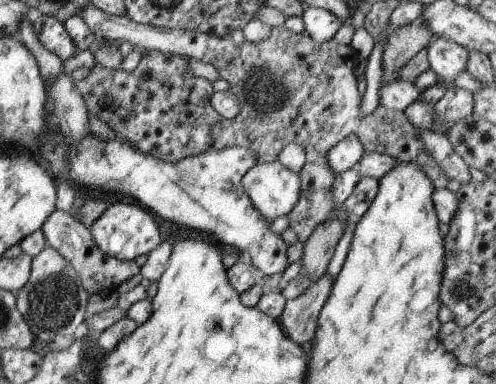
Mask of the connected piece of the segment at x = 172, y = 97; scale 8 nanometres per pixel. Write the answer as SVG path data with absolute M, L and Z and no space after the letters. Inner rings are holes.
M146 50L131 72L97 64L90 69L88 79L74 81L74 84L83 96L89 114L107 114L107 120L111 116L109 128L116 138L127 140L139 152L163 162L177 162L211 147L211 126L222 119L209 104L210 80L193 76L187 63L188 60L179 56Z

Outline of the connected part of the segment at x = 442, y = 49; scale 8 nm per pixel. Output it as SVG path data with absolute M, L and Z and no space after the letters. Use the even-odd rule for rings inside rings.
M437 37L427 48L428 68L440 78L452 81L466 70L469 51L445 37Z

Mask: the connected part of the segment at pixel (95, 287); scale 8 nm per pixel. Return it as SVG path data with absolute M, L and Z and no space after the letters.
M55 209L43 221L40 231L43 233L46 246L53 248L63 260L67 260L71 264L71 268L77 274L88 297L99 294L103 290L109 290L109 288L115 289L121 282L129 280L140 272L140 267L135 264L135 261L122 261L104 255L97 248L90 229L85 228L79 219L72 217L67 212Z

